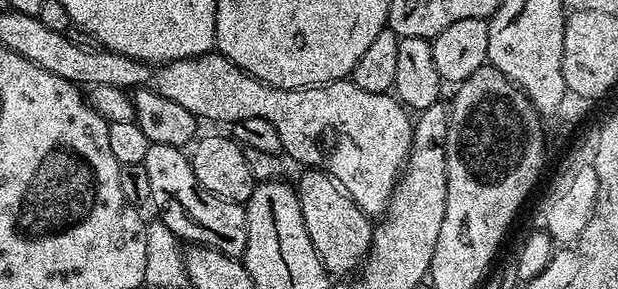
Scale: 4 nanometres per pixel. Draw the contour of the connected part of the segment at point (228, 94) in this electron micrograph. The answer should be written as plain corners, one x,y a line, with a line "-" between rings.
216,51
204,53
202,57
188,57
186,61
171,61
160,66
156,73
157,93
179,103
179,107
187,107
194,117
226,123
252,117
267,119
267,123
279,131
279,143
286,158
289,156
291,160
298,161
301,167
321,169
335,178
346,195
367,214
381,215
389,208
389,197
413,146
414,118
396,96
363,91
363,87
356,85
352,79
333,81
330,85
312,85
310,89
277,89
274,85
256,81

